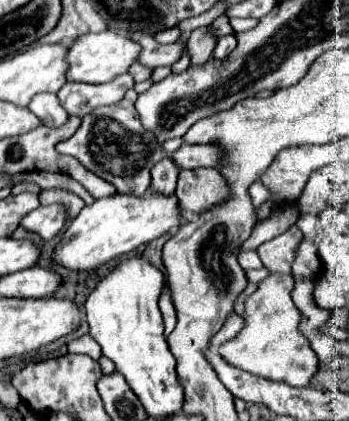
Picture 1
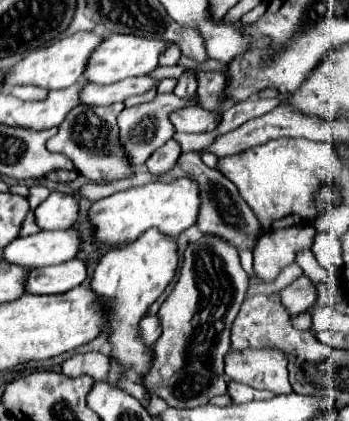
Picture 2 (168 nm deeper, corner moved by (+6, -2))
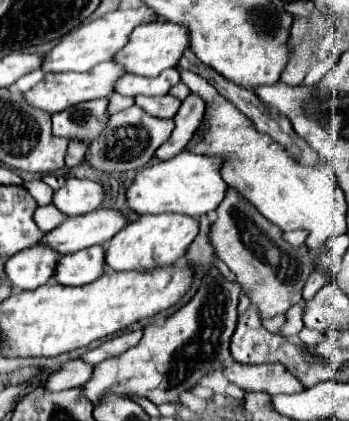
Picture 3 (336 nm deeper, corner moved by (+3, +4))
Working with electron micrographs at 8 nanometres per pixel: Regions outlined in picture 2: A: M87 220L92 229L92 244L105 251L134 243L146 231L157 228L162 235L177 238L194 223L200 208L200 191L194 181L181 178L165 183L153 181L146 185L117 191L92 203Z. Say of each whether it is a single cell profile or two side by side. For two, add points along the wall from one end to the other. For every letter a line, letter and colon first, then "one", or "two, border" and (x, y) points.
A: one

